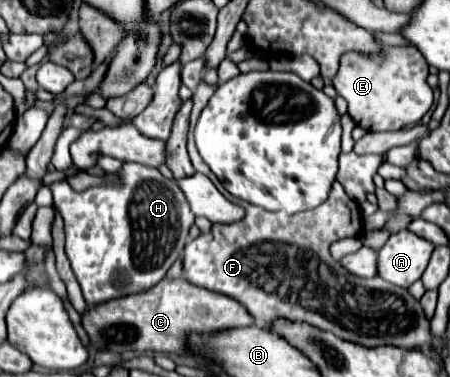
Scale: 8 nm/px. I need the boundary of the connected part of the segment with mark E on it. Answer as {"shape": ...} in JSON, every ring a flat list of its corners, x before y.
{"shape":[[381,45,381,51,373,53,373,55,343,53,341,61,339,61,339,71,333,77,333,87,349,103,349,115,361,129,365,129,365,131,399,131,403,127,419,123,421,117,433,105,433,89,427,83,427,75,429,75,429,65,421,57,419,49,415,49,413,45,401,45,401,47]]}

